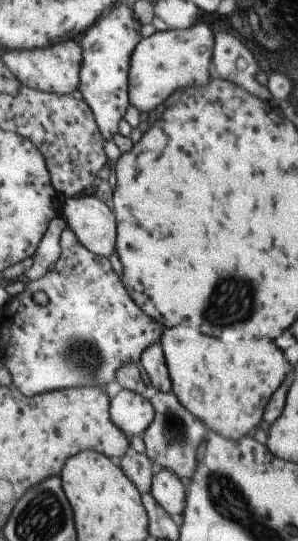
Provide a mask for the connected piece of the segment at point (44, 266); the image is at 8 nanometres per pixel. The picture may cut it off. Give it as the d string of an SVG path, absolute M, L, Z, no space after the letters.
M63 215L49 221L49 229L33 255L31 266L24 270L24 275L31 280L41 279L48 271L49 265L55 263L62 254L62 233L68 228L67 220Z

